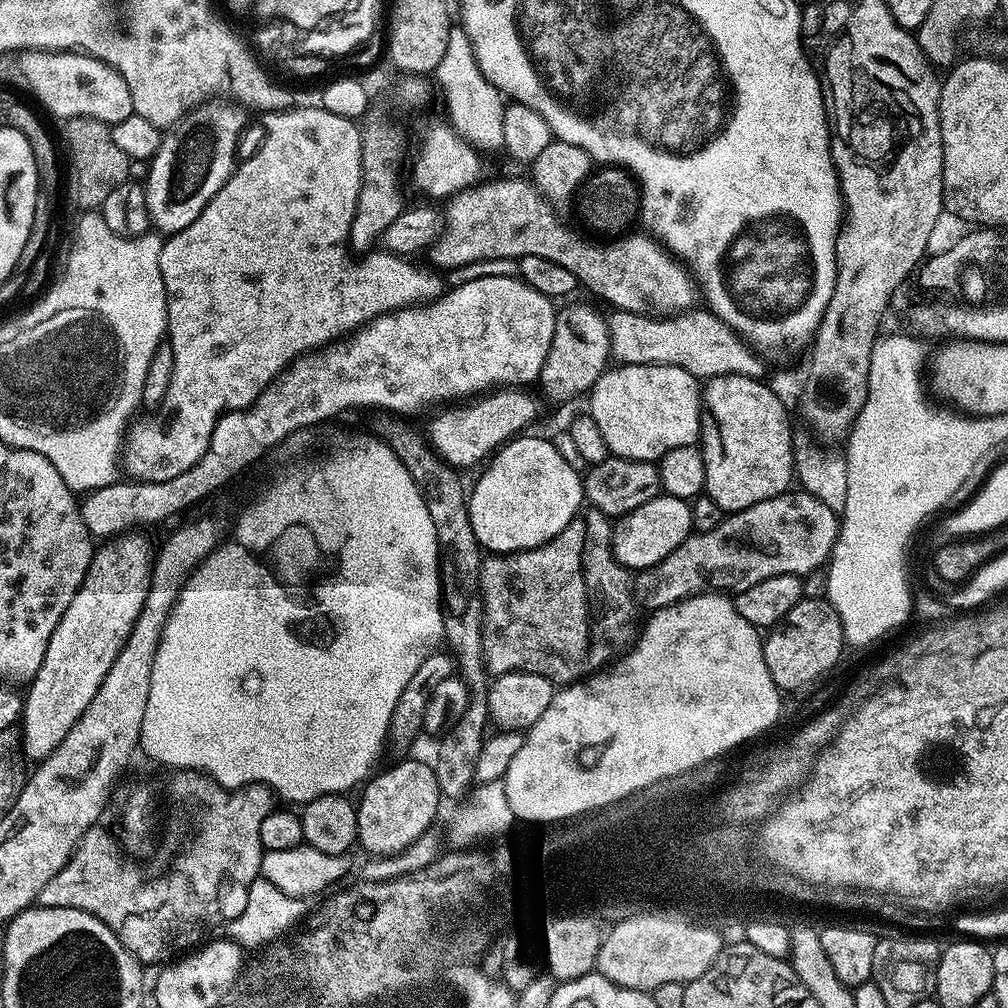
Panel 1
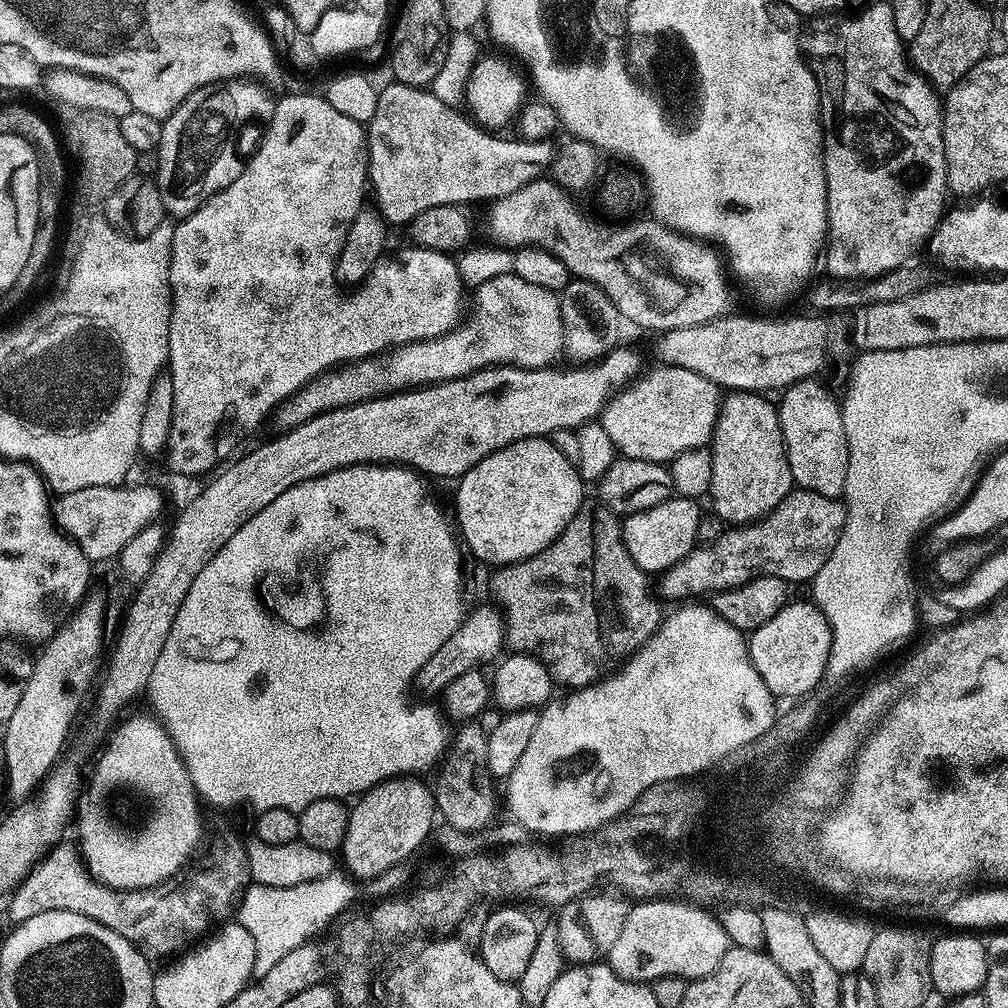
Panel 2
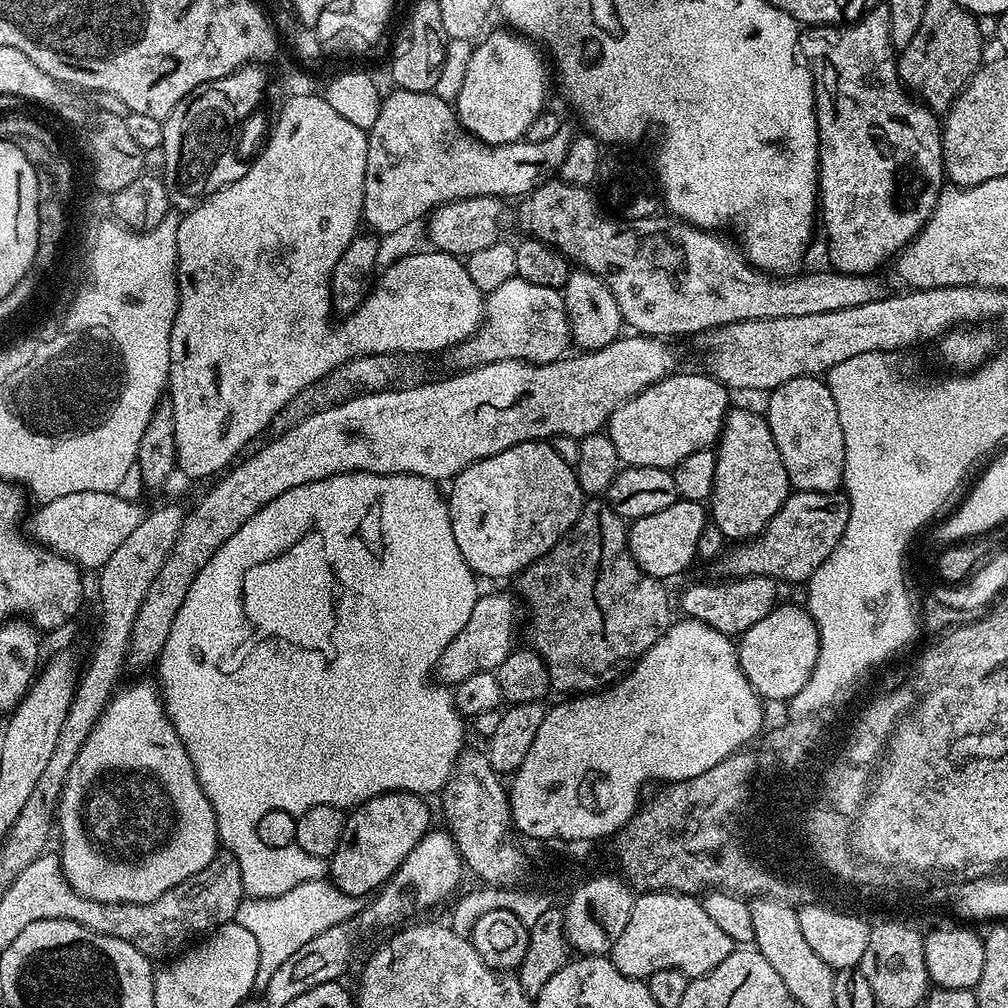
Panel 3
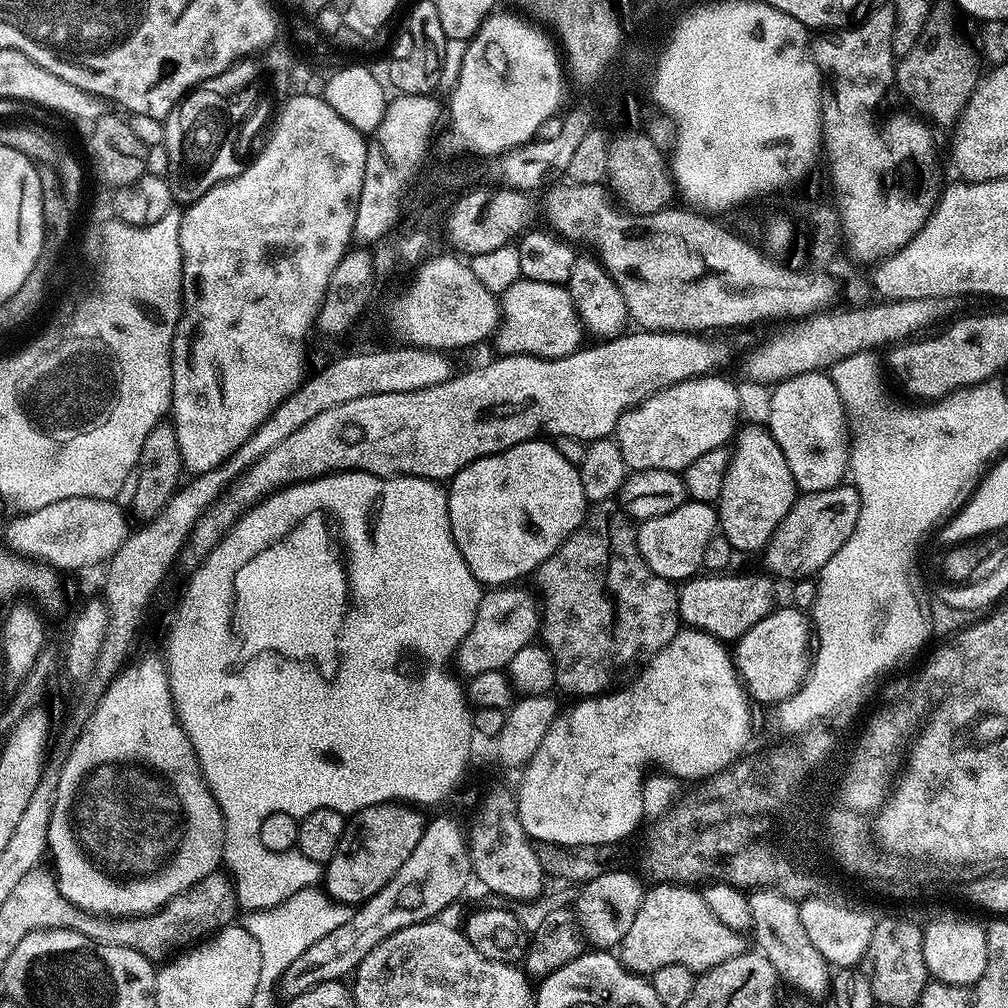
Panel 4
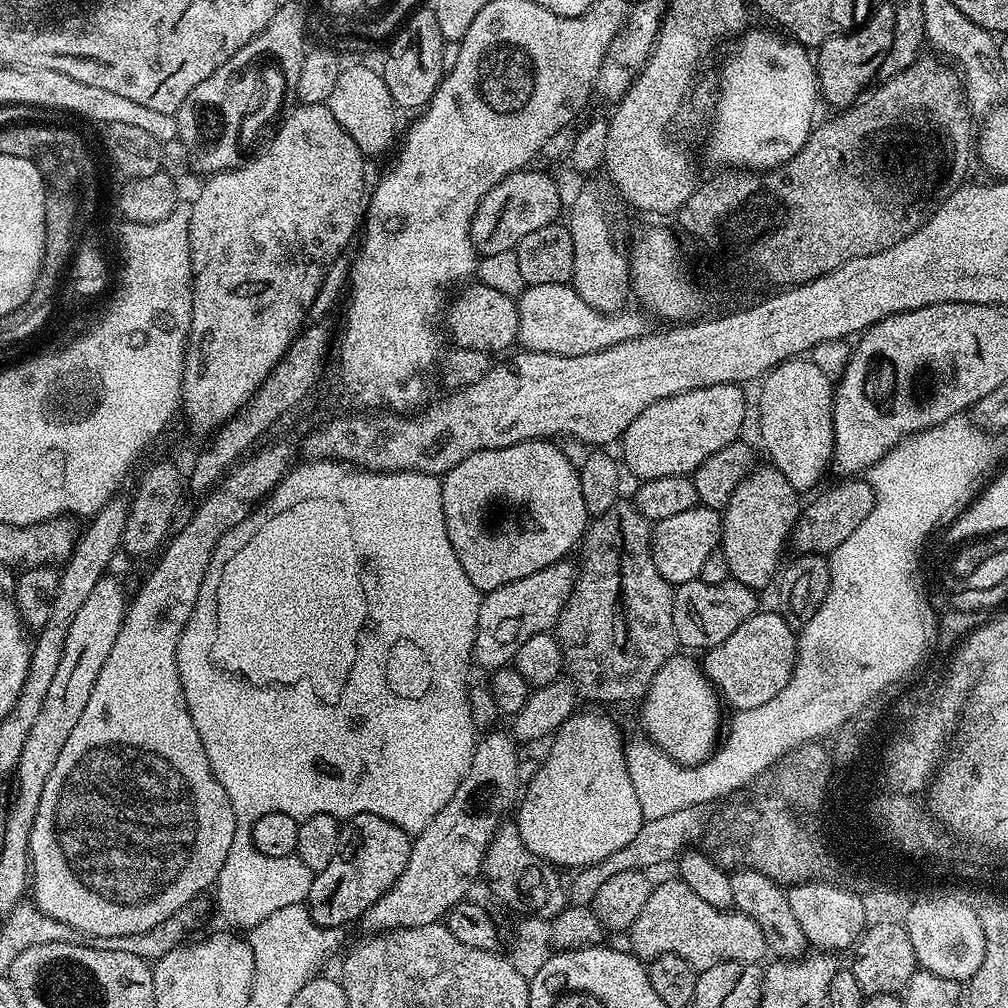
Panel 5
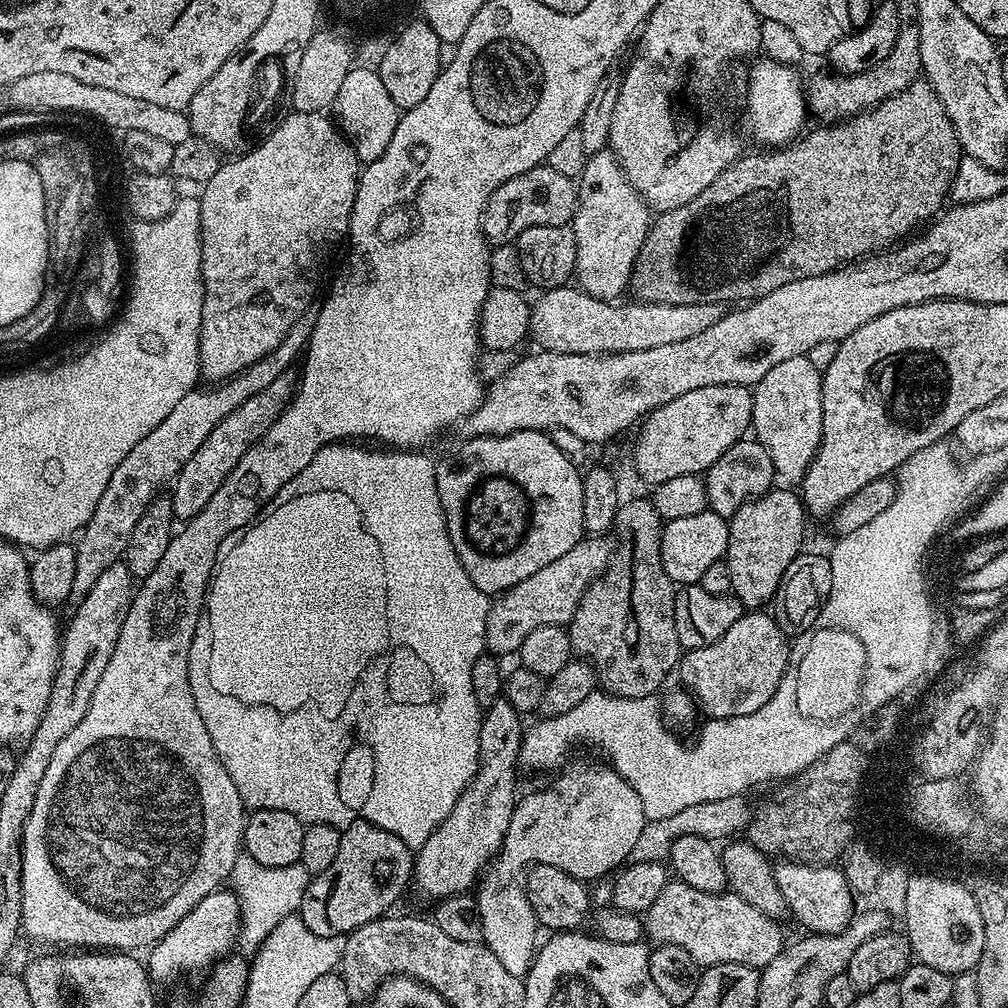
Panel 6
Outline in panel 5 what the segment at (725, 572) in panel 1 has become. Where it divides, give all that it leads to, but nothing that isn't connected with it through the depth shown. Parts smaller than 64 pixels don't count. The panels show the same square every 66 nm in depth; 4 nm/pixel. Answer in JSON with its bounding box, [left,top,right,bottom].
[790,478,876,554]

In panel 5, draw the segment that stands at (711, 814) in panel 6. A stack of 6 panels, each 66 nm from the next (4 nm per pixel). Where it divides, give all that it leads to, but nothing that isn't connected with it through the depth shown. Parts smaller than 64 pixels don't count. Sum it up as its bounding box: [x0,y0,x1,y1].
[567,805,707,906]

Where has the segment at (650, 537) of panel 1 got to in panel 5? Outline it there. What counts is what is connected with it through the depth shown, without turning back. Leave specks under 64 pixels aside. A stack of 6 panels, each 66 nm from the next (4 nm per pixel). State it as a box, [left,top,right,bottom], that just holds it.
[652,506,722,586]

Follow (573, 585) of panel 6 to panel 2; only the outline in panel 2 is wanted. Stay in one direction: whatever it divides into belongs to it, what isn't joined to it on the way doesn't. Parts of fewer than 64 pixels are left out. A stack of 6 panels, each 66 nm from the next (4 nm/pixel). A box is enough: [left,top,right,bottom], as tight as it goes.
[414,602,504,697]

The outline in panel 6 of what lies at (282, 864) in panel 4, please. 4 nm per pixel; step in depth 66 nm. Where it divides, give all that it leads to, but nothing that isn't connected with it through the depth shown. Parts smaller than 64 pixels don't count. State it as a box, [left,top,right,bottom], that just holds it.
[228,853,312,960]

